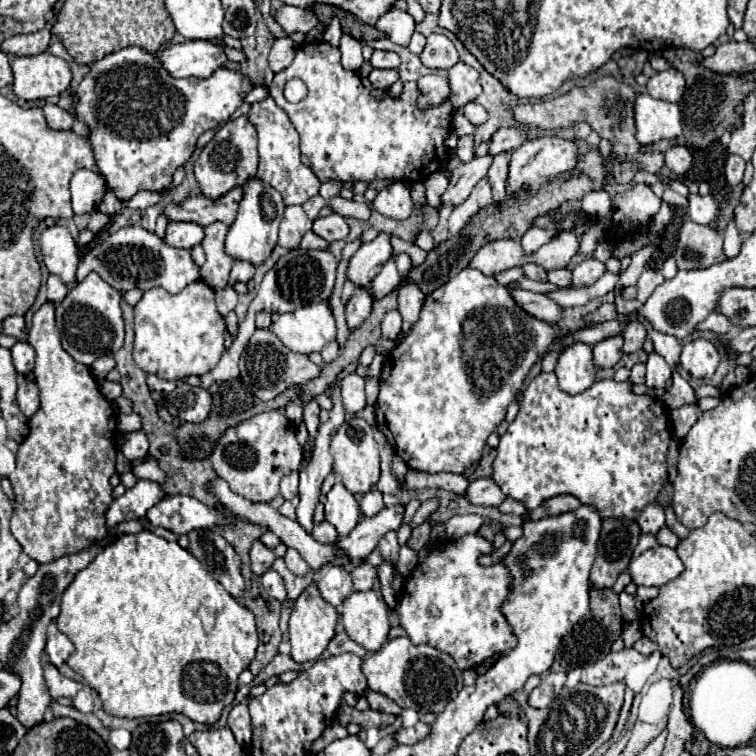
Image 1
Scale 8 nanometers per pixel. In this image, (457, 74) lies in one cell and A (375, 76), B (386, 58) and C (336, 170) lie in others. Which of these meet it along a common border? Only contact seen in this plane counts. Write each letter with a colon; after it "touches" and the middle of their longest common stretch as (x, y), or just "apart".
A: apart
B: apart
C: touches (451, 103)

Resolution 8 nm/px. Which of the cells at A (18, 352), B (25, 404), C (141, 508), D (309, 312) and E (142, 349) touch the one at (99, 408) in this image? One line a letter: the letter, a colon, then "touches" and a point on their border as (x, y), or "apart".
A: touches (35, 354)
B: touches (39, 399)
C: touches (103, 515)
D: apart
E: apart

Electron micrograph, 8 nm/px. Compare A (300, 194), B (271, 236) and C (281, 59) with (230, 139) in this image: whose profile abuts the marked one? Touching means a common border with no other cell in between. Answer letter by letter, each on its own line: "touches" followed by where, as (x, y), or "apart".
A: touches (256, 143)
B: touches (247, 180)
C: apart

